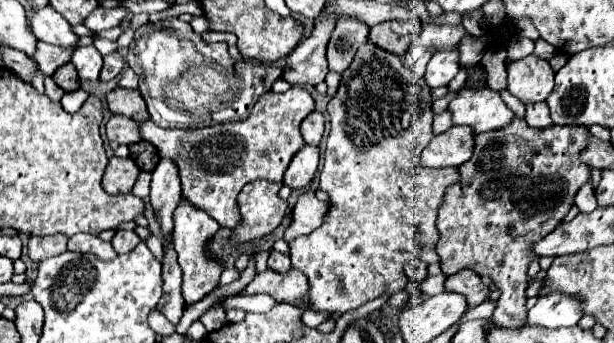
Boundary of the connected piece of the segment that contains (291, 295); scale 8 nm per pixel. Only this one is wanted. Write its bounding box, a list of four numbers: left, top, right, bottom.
[239,268,311,312]

